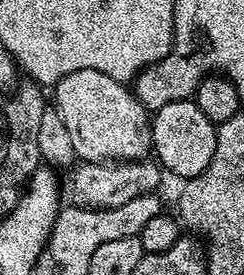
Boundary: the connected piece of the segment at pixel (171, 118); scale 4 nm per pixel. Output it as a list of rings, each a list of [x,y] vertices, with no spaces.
[[[195,100],[168,102],[166,108],[158,108],[151,115],[150,125],[155,161],[167,173],[169,170],[170,173],[177,174],[180,180],[187,180],[198,176],[198,172],[210,164],[210,156],[214,156],[217,123],[210,121]]]

